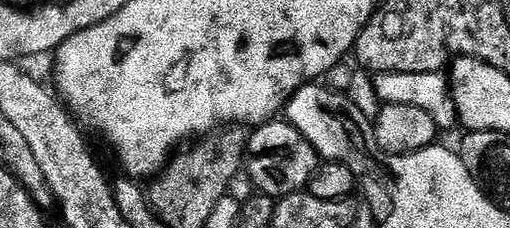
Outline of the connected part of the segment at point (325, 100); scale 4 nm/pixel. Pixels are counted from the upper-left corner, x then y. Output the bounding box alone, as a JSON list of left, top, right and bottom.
[285,85,364,171]

